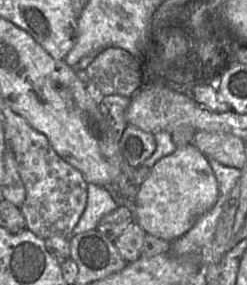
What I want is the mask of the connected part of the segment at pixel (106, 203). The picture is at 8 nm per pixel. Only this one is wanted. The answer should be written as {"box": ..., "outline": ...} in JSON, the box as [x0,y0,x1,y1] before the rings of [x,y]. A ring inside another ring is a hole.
{"box":[72,184,119,235],"outline":[[[88,184],[87,203],[72,235],[96,229],[103,216],[115,210],[119,204],[113,199],[106,187]]]}

